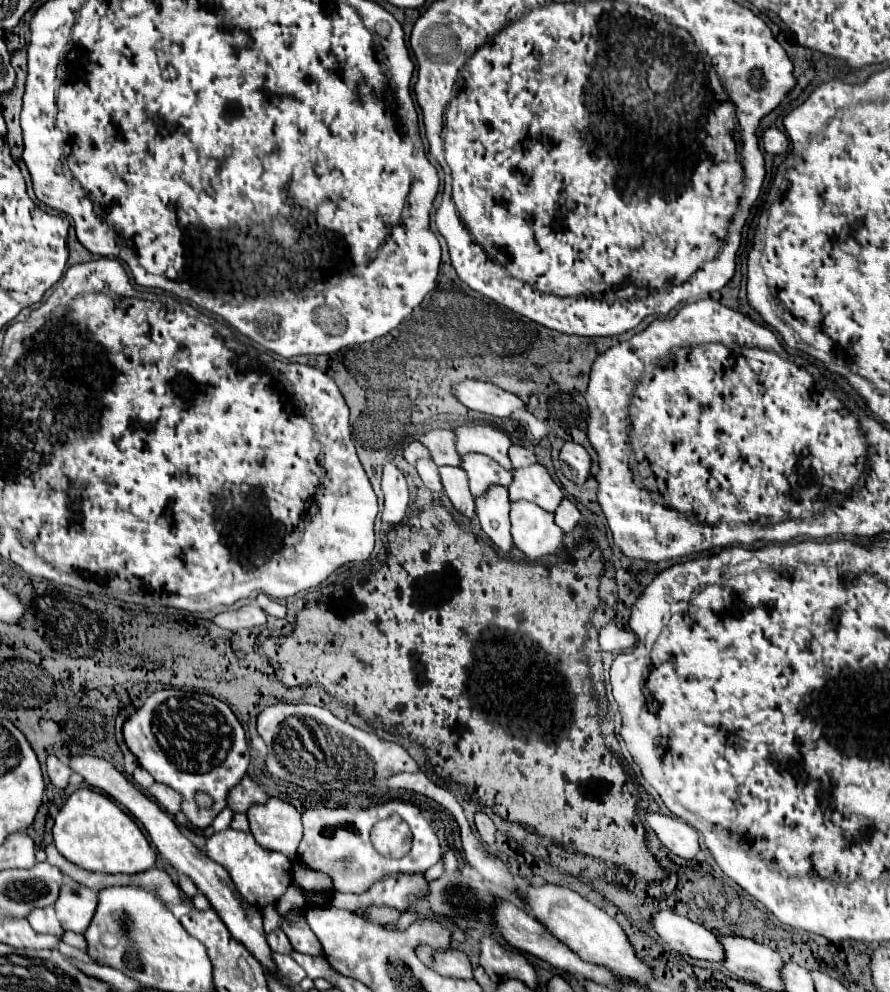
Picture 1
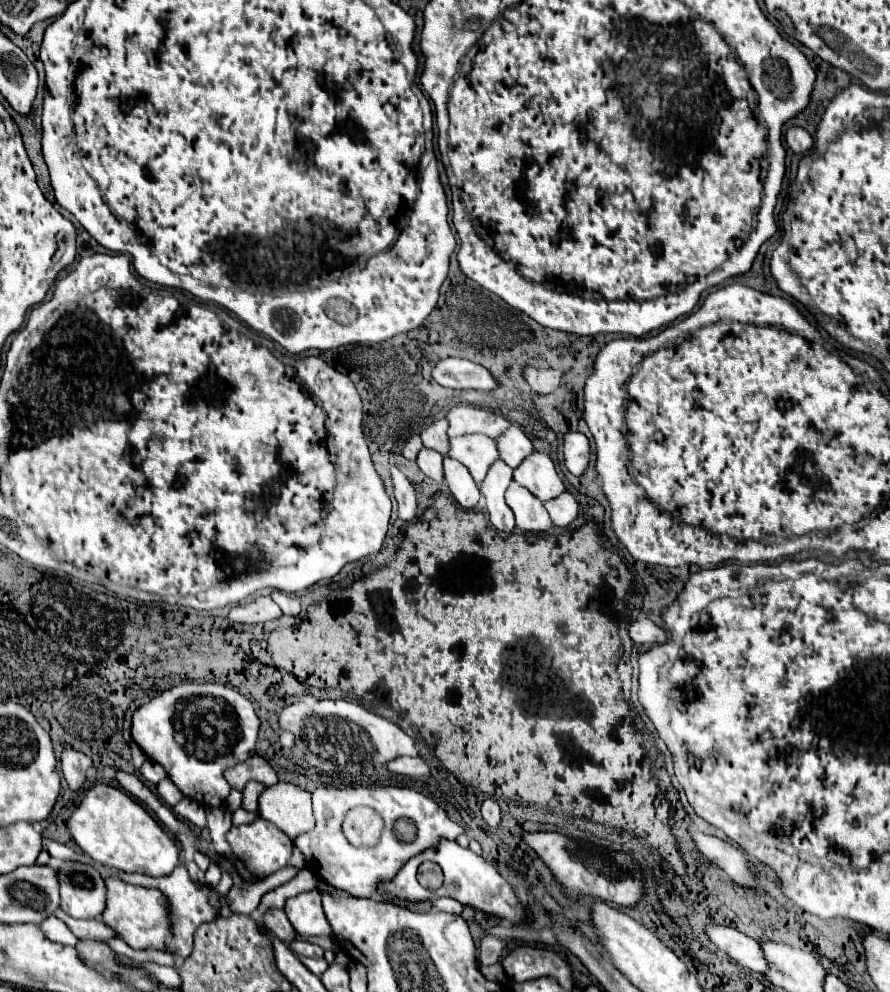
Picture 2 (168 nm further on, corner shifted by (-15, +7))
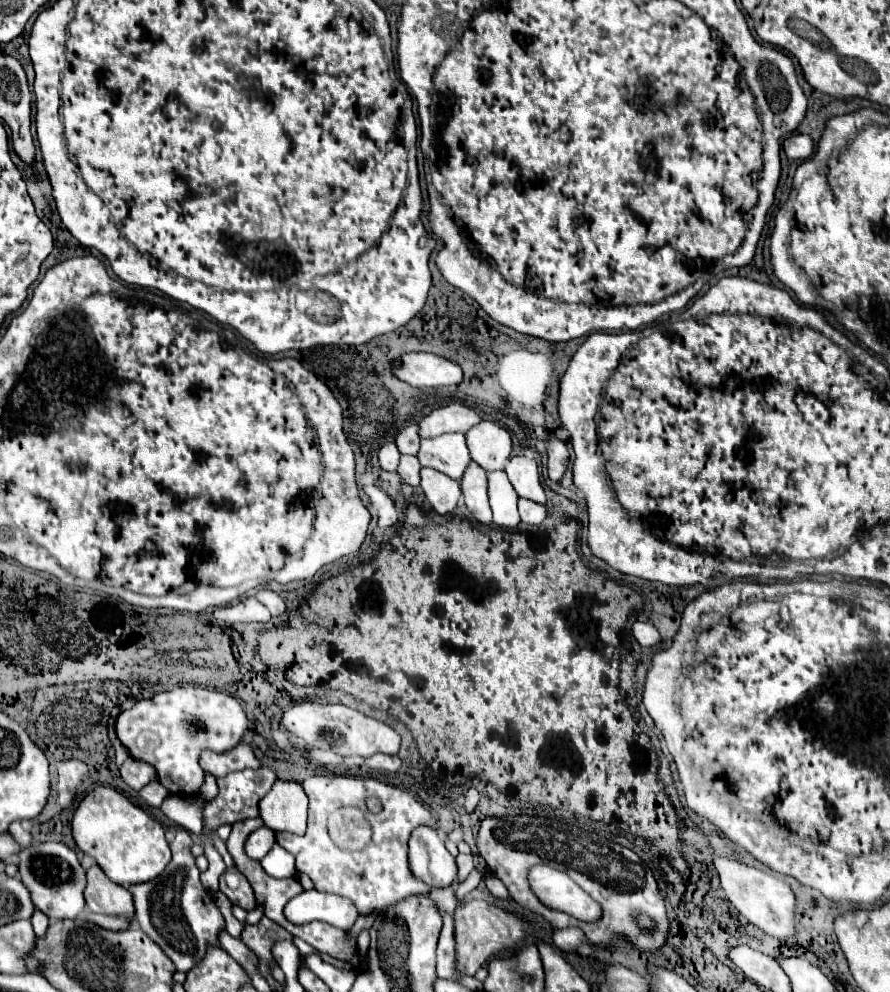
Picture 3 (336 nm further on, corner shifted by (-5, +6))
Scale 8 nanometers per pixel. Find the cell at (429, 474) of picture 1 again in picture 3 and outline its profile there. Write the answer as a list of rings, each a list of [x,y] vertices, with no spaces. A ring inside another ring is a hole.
[[[401,456],[401,462],[399,462],[397,472],[399,472],[399,476],[401,476],[407,484],[419,486],[419,482],[421,482],[419,470],[421,470],[421,464],[419,464],[419,460],[417,460],[415,456]]]

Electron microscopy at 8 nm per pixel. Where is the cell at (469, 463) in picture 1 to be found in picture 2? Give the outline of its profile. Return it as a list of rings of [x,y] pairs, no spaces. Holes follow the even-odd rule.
[[[463,435],[463,437],[449,439],[447,457],[463,463],[469,469],[475,483],[479,485],[485,479],[491,463],[495,463],[499,459],[499,453],[495,451],[495,441],[491,437]]]

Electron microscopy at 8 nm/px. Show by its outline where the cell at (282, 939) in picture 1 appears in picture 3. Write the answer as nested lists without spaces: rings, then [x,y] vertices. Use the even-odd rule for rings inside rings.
[[[227,868],[219,876],[219,890],[237,906],[245,908],[247,912],[257,908],[257,900],[253,896],[253,888],[247,878],[237,868]]]

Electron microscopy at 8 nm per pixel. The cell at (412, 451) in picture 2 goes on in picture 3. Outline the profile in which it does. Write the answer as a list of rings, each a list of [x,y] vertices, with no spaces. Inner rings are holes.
[[[387,442],[387,444],[385,444],[385,446],[381,446],[381,450],[379,450],[379,466],[381,466],[383,470],[395,472],[395,470],[397,470],[397,464],[399,464],[401,454],[397,452],[397,448],[395,448],[395,450],[391,450],[391,448],[389,448],[389,444],[395,444],[395,442]]]

